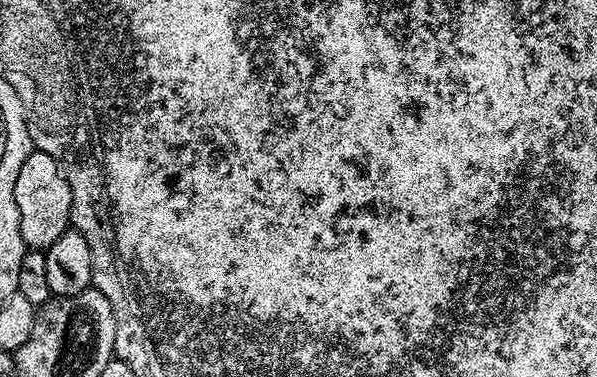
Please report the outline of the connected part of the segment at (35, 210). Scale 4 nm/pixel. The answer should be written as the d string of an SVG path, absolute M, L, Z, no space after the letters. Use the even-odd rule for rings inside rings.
M31 151L16 175L16 207L20 211L20 235L27 249L45 250L71 228L72 191L66 174L56 159L47 153Z

